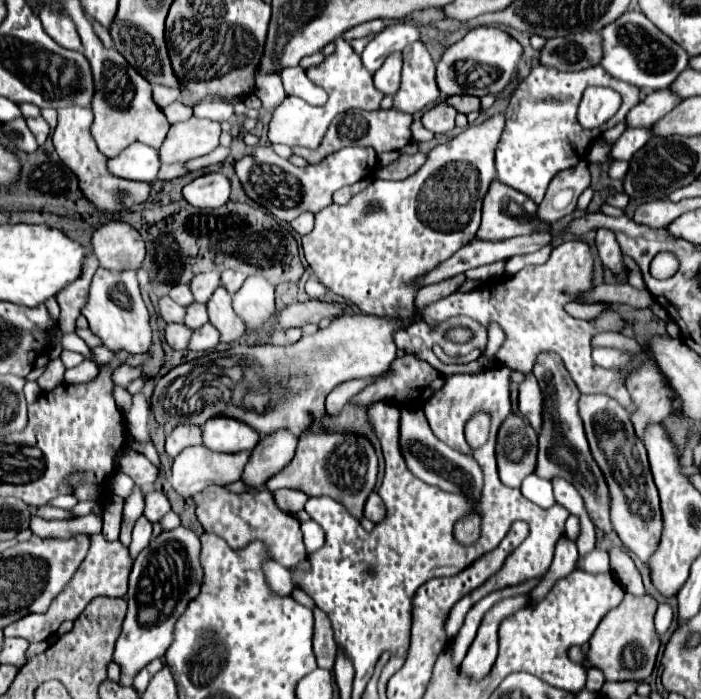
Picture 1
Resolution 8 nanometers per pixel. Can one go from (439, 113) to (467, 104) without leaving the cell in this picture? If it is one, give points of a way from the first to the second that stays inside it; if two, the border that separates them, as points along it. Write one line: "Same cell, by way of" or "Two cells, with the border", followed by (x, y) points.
Two cells, with the border (444, 98), (445, 101), (447, 103), (450, 103), (459, 113)

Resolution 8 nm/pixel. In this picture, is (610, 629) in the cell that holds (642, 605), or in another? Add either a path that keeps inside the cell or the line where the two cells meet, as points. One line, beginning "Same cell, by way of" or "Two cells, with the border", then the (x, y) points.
Same cell, by way of (628, 616)

